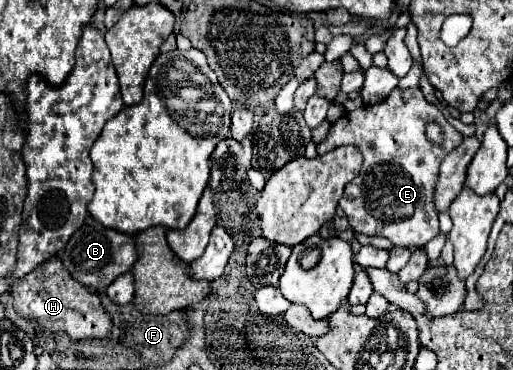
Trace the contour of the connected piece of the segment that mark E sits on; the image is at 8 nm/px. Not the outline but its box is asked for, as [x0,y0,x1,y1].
[317,87,463,247]

